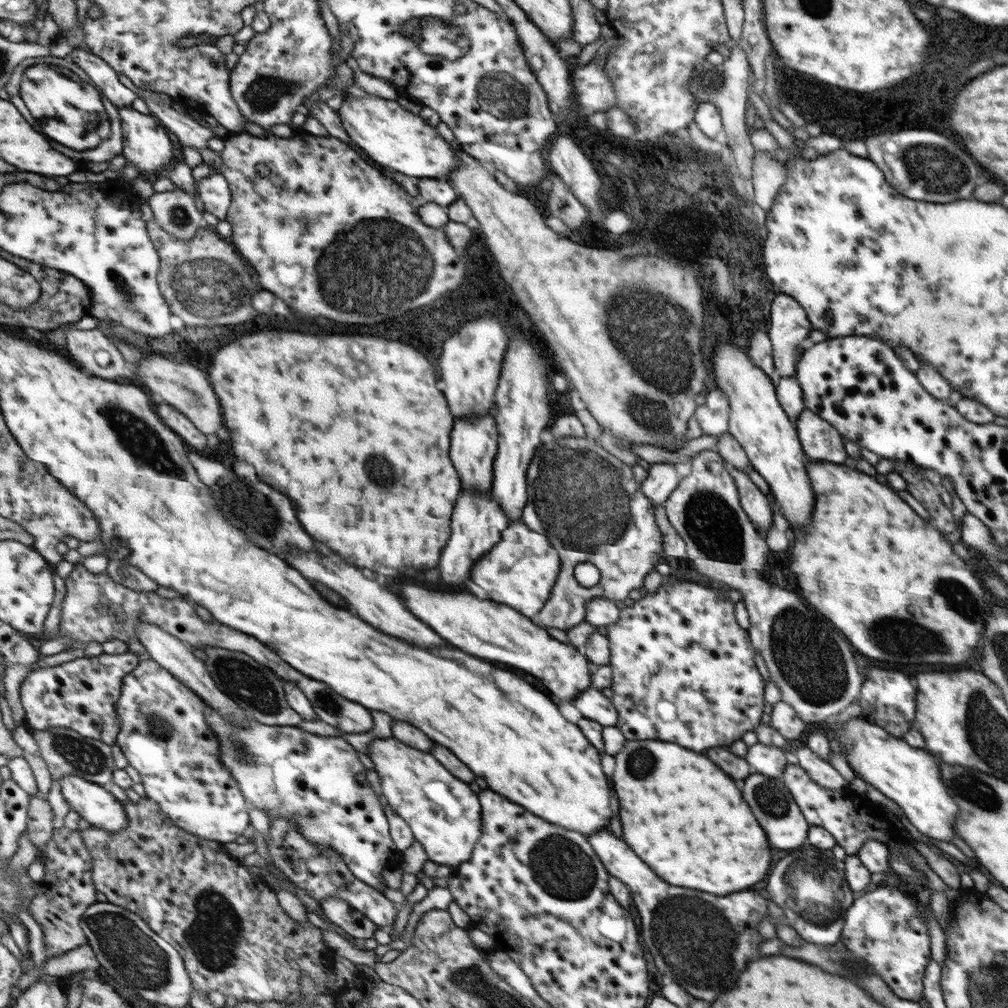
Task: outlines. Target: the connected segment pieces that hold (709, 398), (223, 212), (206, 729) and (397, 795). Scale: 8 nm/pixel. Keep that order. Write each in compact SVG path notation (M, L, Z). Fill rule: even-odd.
M712 387L704 396L698 408L696 420L703 434L719 436L728 433L730 406L726 395L717 387Z
M213 172L201 179L197 185L205 210L216 215L218 219L227 220L233 205L233 189L229 178L221 172Z
M148 658L125 678L117 709L122 719L118 744L130 764L143 776L147 797L158 802L174 823L202 839L225 845L236 843L240 836L246 834L246 830L253 826L251 805L241 782L238 782L233 770L223 763L221 738L207 719L209 703L202 695L162 666L161 662Z
M393 736L373 739L369 742L368 750L387 805L408 824L415 841L420 842L428 859L452 868L469 864L474 847L482 836L480 802L472 788L452 776L434 756L410 748ZM438 782L446 784L448 794L438 794L444 792L444 786Z

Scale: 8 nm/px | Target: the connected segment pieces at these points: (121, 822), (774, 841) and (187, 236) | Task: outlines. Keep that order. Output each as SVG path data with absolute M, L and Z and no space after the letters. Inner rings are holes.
M65 776L63 792L76 810L92 826L122 833L131 826L127 806L105 785L90 782L81 776Z
M752 774L752 776L748 776L744 780L744 784L746 786L742 790L742 796L748 802L750 810L754 812L756 820L760 822L760 826L766 826L766 836L768 836L770 844L774 848L780 848L780 850L790 850L790 848L802 846L806 836L809 836L809 822L805 819L804 812L798 810L797 801L783 779L768 778L768 776L762 776L762 774Z
M177 187L176 190L170 192L156 192L149 201L151 208L158 222L172 235L179 240L192 240L196 238L202 227L208 226L208 222L204 219L196 200L191 194L188 194L183 188Z

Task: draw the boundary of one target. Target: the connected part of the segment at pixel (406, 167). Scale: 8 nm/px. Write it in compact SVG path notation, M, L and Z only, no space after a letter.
M361 93L346 94L338 111L348 128L348 135L354 138L358 148L386 168L416 178L449 181L449 174L460 162L456 156L458 148L453 148L442 138L436 127L431 127L422 117L404 109L396 100L366 97Z

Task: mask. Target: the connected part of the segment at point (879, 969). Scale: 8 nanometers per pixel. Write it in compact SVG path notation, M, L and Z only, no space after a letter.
M873 886L866 892L856 895L852 906L847 908L843 921L841 937L846 950L850 950L852 954L866 960L868 966L872 966L874 972L880 974L882 980L890 984L890 988L896 996L914 1000L914 1002L918 1002L924 997L925 970L930 962L930 938L928 938L928 928L924 926L924 922L918 914L918 908L910 898L906 898L902 892L898 892L894 888Z

